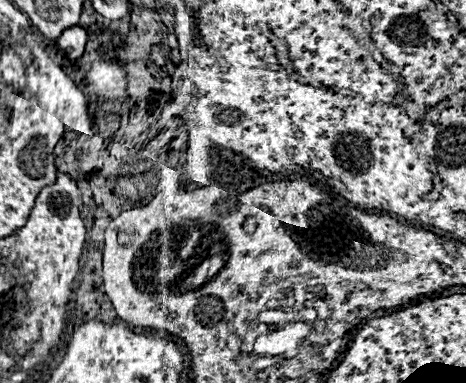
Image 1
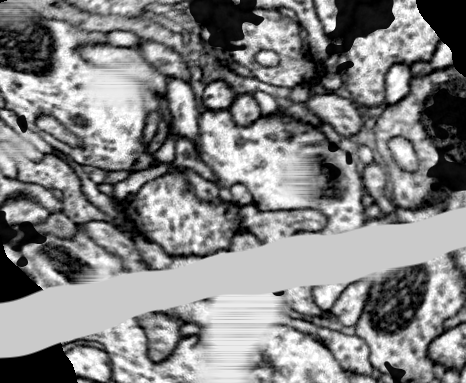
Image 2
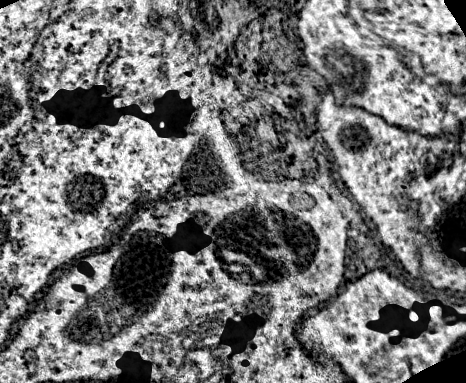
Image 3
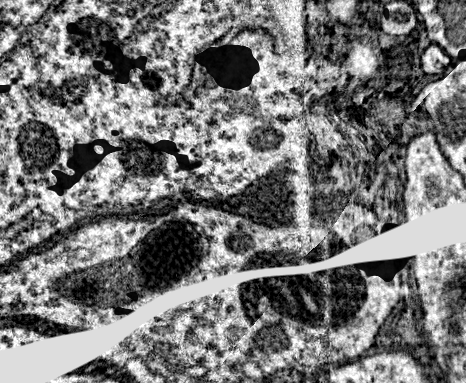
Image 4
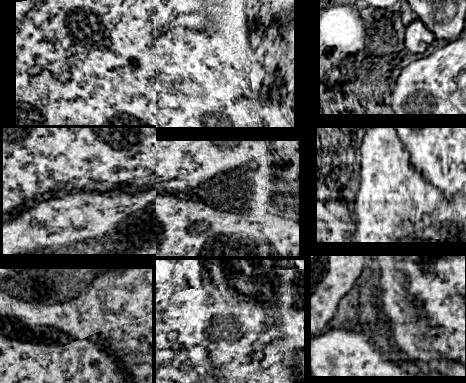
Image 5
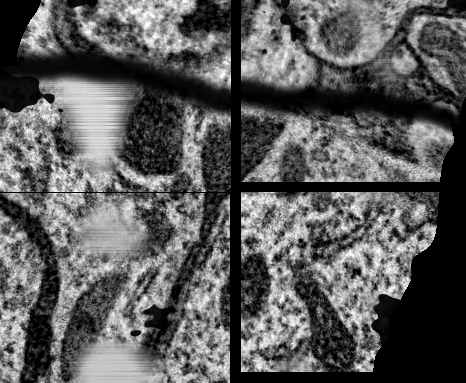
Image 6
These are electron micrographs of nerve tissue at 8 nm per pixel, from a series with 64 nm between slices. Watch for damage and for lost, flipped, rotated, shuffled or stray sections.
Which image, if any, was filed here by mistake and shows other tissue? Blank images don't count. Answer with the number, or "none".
2

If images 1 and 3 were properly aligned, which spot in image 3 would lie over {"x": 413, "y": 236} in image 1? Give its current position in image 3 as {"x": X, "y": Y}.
{"x": 68, "y": 293}

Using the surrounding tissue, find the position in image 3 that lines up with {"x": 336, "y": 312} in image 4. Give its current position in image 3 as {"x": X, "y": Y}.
{"x": 299, "y": 265}

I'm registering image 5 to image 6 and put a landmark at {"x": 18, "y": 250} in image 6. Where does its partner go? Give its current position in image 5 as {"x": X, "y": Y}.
{"x": 109, "y": 373}

